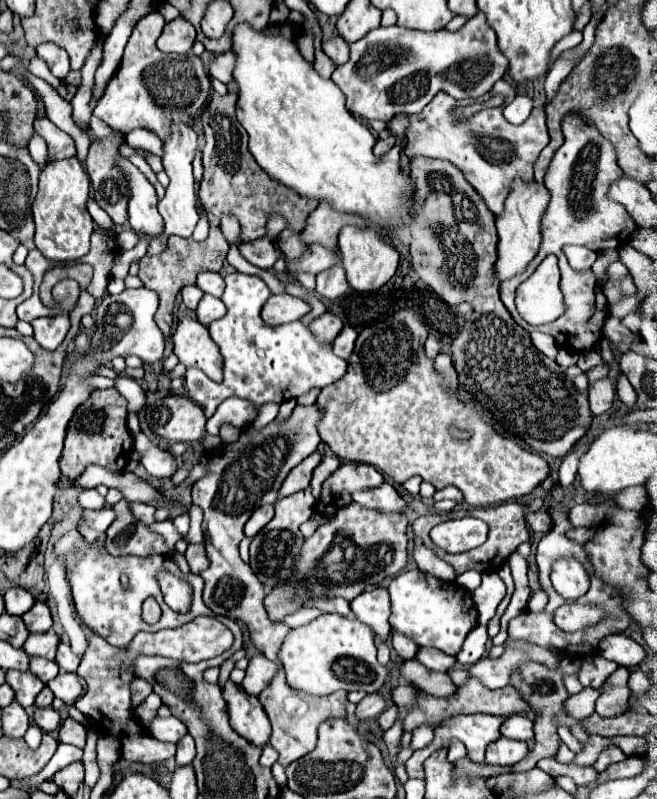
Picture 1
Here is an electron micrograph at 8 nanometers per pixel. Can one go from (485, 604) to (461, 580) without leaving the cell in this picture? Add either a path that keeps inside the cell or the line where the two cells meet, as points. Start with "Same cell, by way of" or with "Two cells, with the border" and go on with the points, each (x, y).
Two cells, with the border (471, 593), (474, 592), (474, 590), (476, 590), (476, 588), (478, 588), (480, 584), (482, 584), (482, 573)

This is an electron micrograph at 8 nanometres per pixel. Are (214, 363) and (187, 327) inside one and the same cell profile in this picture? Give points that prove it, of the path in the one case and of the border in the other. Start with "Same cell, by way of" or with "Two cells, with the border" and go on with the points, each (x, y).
Same cell, by way of (197, 345)

